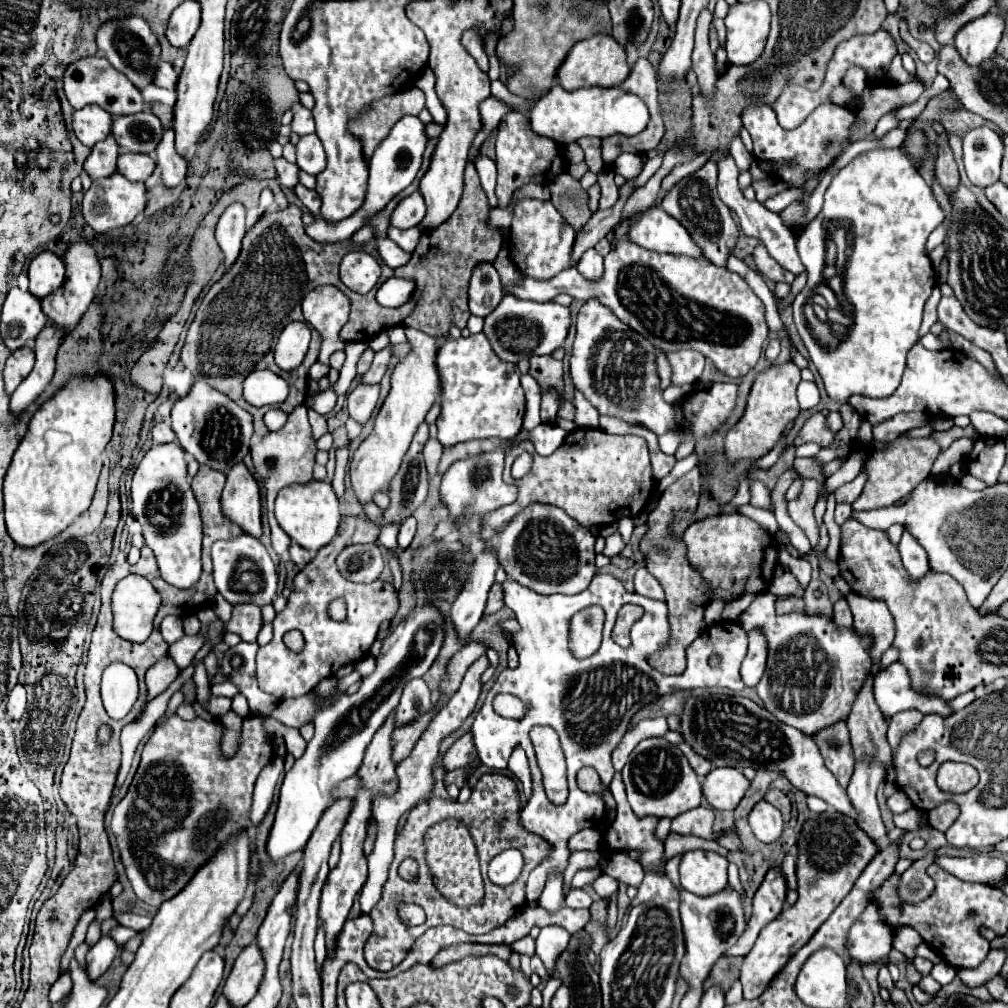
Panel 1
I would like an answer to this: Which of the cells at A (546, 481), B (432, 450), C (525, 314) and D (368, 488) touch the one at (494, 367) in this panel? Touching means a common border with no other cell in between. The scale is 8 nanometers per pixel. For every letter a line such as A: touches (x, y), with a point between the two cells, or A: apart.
A: touches (481, 439)
B: touches (441, 443)
C: touches (494, 351)
D: touches (436, 370)

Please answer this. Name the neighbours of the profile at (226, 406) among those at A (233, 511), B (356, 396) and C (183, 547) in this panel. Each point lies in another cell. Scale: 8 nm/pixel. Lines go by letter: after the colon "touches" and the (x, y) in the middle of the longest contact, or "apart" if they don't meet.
A: touches (235, 465)
B: apart
C: touches (182, 448)

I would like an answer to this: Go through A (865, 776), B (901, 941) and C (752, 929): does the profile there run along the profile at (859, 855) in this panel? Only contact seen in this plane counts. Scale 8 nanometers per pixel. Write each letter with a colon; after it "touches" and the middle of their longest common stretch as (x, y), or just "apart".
A: touches (867, 833)
B: apart
C: touches (761, 929)

